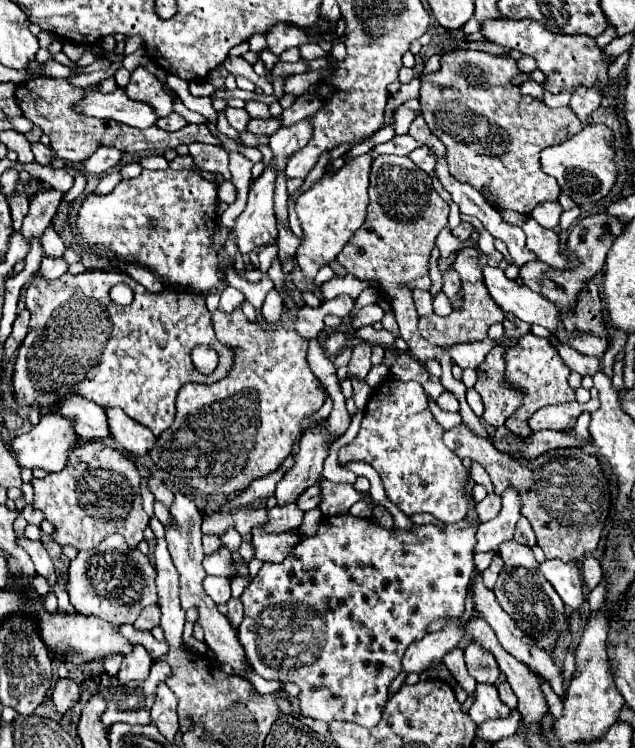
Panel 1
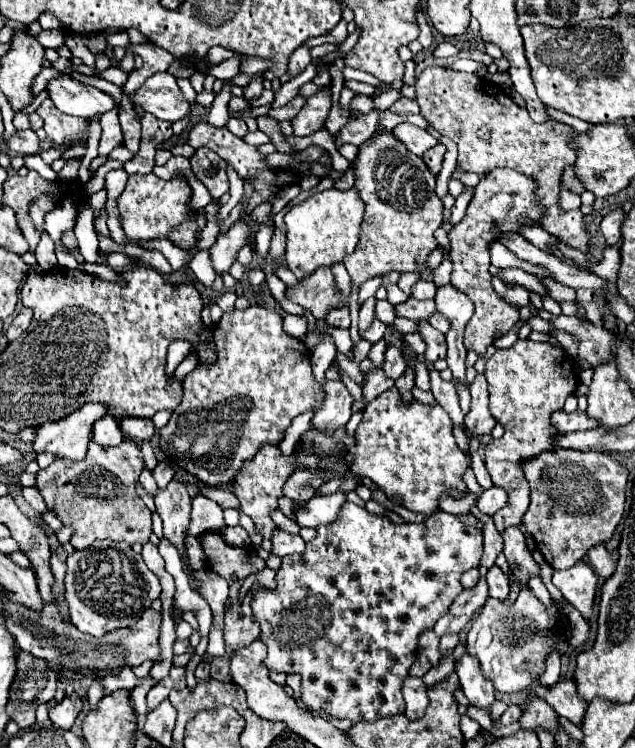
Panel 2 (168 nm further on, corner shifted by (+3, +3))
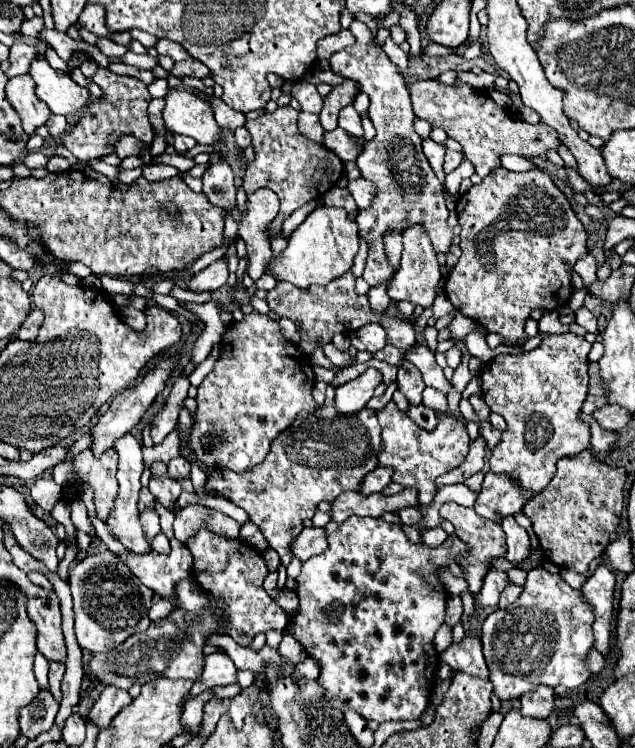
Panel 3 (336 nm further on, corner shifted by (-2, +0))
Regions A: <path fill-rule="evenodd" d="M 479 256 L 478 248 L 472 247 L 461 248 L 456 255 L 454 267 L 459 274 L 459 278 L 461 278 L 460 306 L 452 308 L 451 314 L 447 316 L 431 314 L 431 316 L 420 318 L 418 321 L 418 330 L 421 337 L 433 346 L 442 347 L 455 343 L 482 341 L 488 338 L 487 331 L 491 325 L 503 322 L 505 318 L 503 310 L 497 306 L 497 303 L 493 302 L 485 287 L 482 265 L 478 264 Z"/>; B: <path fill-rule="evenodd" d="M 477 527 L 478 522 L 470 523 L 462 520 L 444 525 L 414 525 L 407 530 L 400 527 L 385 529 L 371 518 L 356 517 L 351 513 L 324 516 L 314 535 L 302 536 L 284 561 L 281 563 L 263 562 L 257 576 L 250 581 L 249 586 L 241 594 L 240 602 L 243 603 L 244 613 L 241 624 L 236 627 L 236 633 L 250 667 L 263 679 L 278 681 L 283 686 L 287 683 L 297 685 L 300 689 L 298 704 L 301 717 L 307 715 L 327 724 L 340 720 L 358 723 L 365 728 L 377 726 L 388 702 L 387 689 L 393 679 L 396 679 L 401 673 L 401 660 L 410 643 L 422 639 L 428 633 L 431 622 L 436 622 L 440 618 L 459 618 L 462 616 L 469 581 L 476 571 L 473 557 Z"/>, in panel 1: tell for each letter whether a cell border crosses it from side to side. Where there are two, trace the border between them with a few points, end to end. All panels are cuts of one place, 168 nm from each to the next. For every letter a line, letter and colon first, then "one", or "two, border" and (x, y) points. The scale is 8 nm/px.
A: one
B: one

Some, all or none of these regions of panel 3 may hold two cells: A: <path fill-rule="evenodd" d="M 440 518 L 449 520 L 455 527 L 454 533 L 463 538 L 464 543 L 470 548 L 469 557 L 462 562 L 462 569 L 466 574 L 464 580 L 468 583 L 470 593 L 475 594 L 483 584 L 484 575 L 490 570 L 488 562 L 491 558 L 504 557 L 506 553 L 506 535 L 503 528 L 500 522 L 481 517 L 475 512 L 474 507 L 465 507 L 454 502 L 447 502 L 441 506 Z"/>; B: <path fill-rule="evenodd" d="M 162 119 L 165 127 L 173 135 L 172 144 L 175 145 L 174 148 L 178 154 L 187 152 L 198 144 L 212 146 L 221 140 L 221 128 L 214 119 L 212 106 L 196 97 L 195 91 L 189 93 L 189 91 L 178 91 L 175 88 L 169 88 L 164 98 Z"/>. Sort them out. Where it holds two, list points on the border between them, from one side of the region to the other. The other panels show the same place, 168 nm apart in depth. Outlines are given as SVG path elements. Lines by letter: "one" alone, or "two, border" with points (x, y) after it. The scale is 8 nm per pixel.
A: one
B: two, border (171, 133), (186, 134), (198, 143)

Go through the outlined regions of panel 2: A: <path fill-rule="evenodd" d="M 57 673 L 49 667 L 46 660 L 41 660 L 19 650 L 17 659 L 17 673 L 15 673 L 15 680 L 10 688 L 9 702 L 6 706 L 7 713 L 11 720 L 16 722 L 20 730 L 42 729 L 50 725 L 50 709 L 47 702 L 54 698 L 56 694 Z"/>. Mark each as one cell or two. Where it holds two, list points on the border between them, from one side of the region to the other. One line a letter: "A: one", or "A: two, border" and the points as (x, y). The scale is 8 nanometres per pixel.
A: two, border (46, 703), (42, 703), (35, 710), (33, 728)

